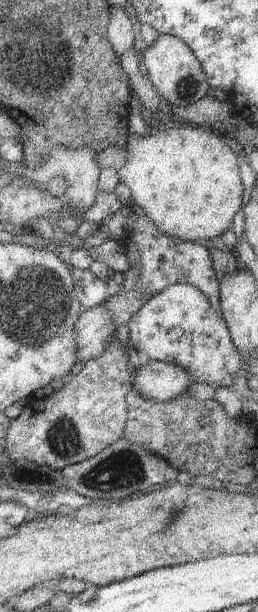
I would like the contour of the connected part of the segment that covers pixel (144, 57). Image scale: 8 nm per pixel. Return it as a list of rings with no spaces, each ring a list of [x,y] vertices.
[[[158,34],[152,44],[139,54],[139,63],[145,77],[171,106],[186,107],[210,90],[198,60],[192,55],[189,47],[172,34]]]

